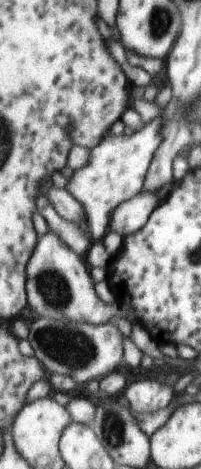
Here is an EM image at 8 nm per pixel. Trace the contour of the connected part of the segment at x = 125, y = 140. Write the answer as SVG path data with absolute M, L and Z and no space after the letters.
M163 114L157 115L130 136L109 133L98 147L89 149L89 162L75 170L67 182L65 188L85 207L92 240L102 240L109 230L114 210L143 191L152 160L164 139Z

